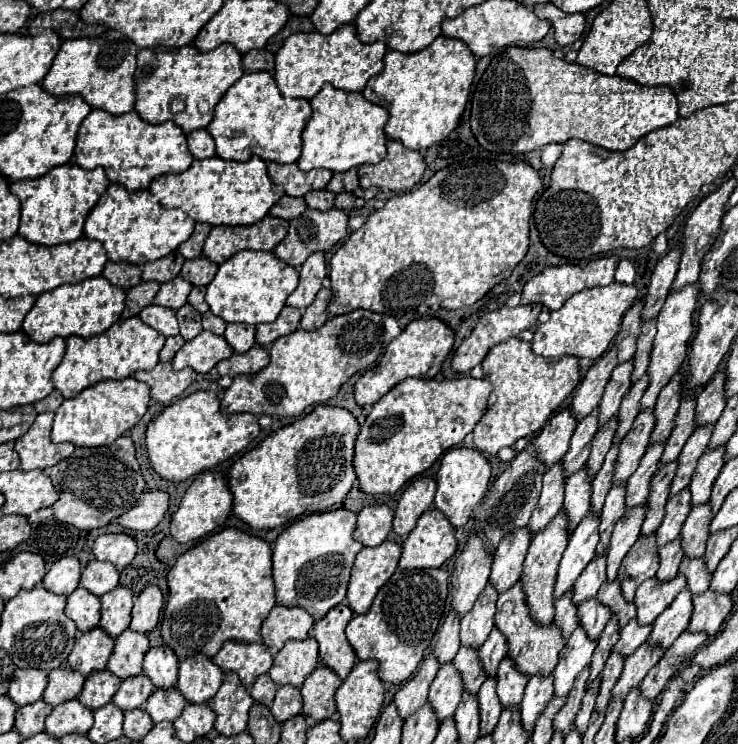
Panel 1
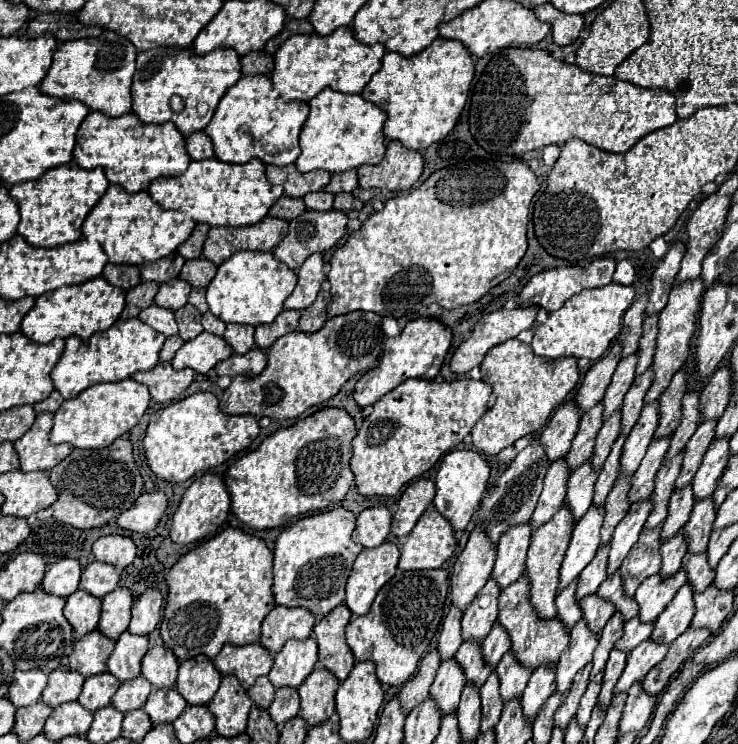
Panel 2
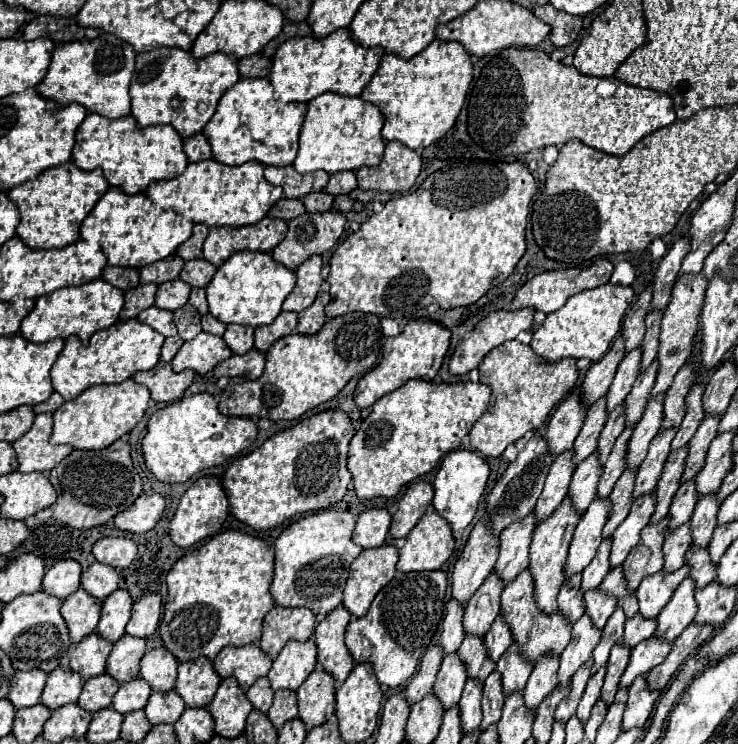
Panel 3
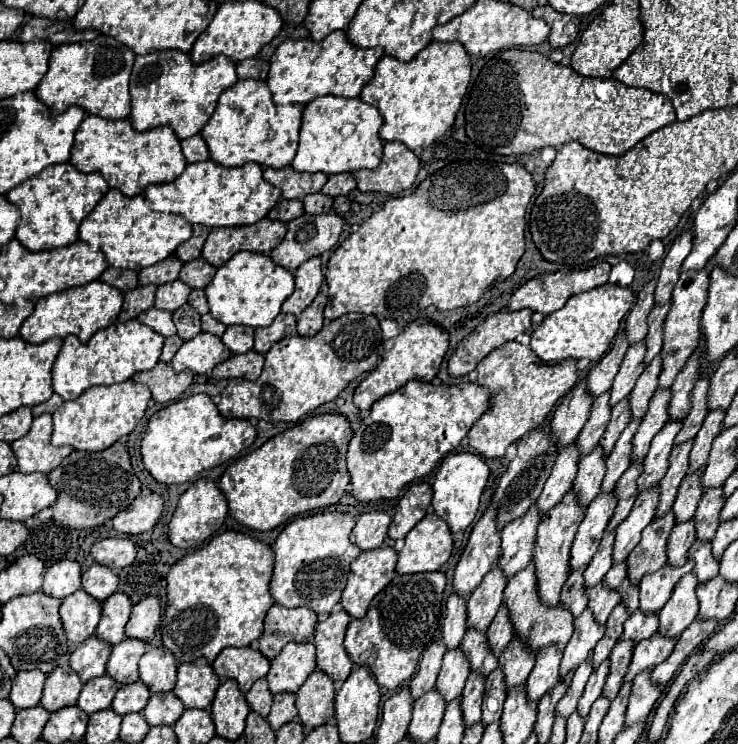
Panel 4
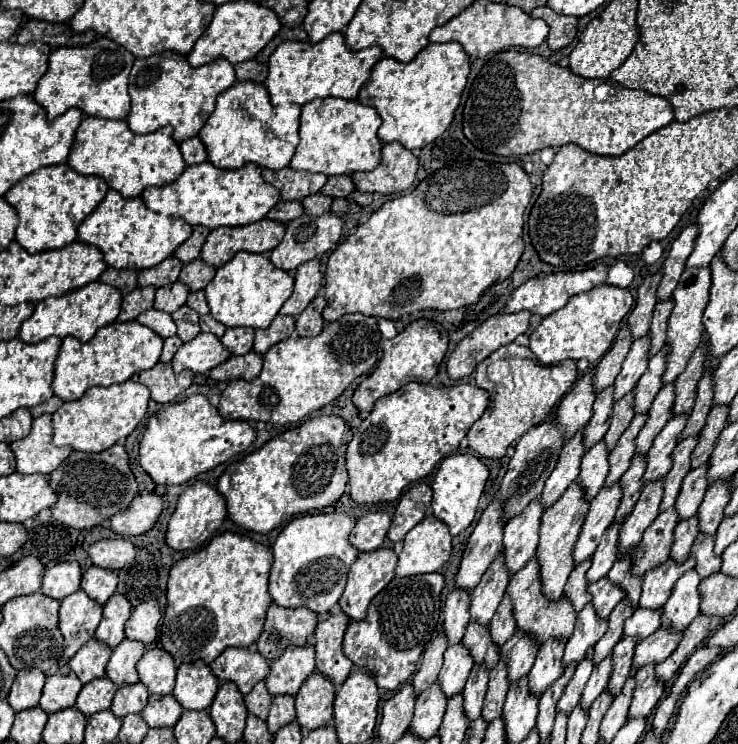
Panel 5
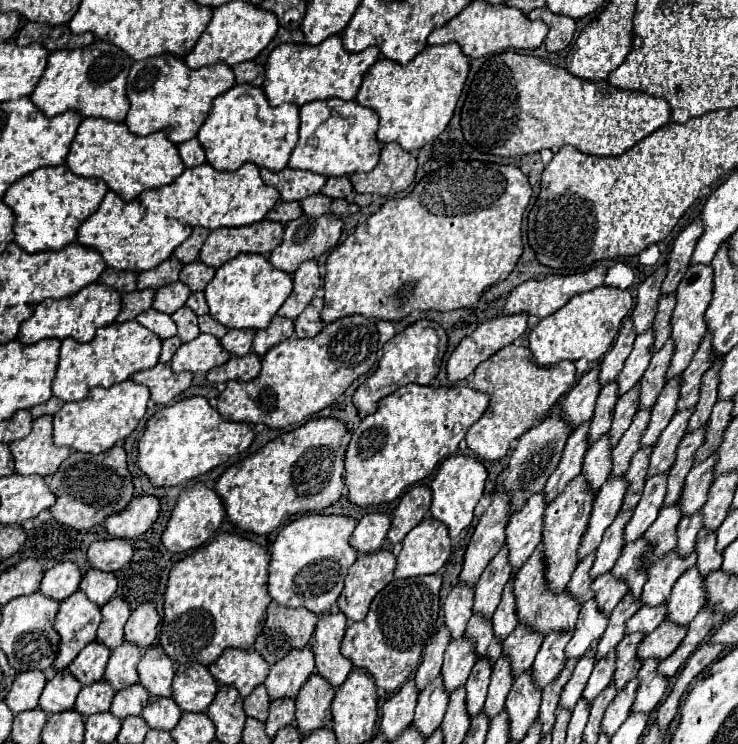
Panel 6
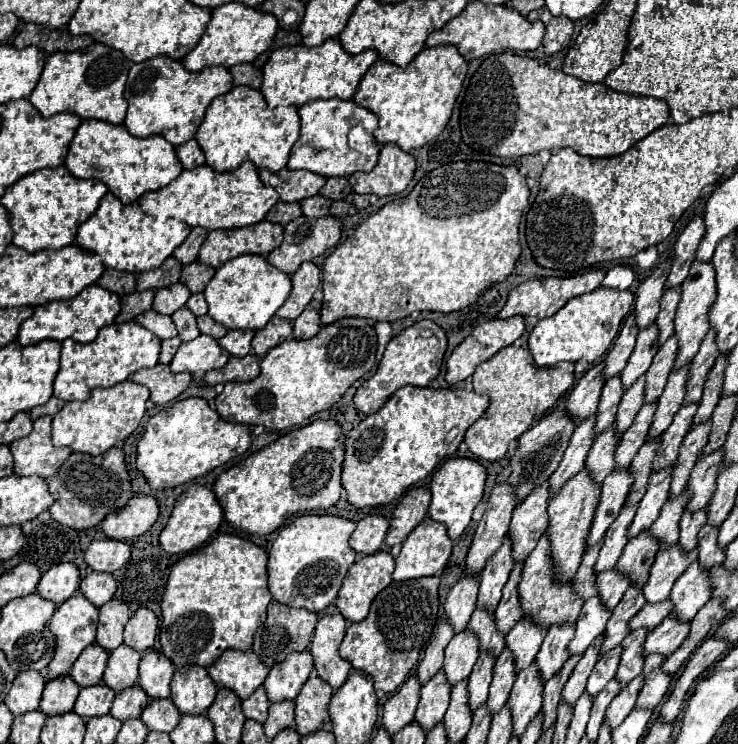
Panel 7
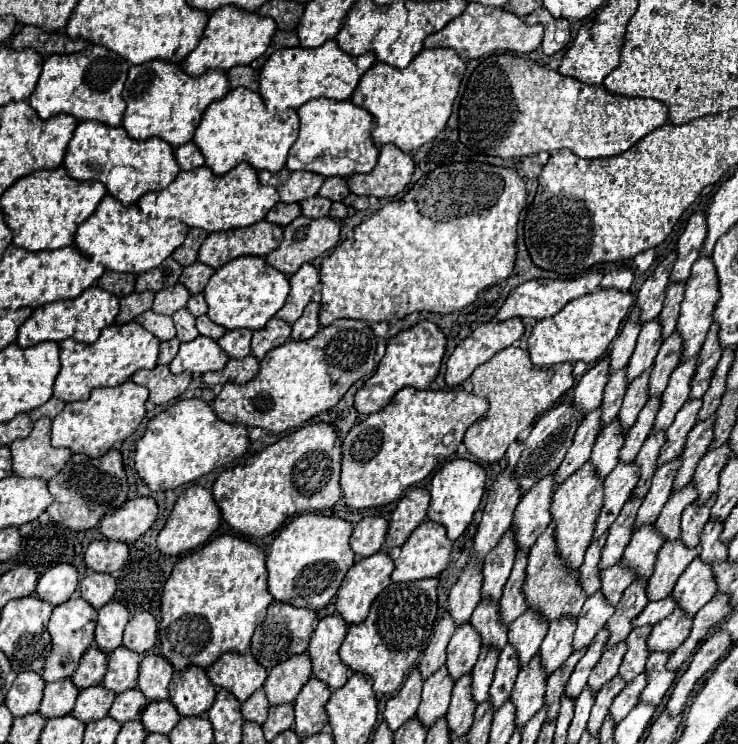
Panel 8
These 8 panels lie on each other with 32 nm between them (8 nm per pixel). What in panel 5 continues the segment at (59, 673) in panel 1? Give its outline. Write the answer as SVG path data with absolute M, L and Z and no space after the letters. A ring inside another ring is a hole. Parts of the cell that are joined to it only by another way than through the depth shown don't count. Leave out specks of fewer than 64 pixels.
M58 670L54 676L46 680L40 698L40 708L44 708L44 712L48 714L64 708L72 708L76 704L76 696L80 690L82 690L82 682L76 678L74 672Z

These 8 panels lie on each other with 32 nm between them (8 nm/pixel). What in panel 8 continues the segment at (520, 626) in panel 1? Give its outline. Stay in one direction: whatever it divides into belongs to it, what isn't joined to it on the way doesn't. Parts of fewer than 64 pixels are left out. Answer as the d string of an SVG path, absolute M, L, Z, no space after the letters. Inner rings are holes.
M554 522L548 524L548 528L540 534L540 540L530 550L528 566L526 566L526 582L524 582L524 594L528 600L528 606L536 606L548 620L556 620L560 616L576 616L580 614L582 604L586 602L584 592L580 592L580 586L576 584L578 570L572 570L560 560L556 554L556 542L554 542Z

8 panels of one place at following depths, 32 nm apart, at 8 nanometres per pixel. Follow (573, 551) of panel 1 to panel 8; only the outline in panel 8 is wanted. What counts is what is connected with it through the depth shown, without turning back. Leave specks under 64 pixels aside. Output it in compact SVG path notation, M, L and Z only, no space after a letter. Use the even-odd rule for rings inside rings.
M636 462L618 464L618 466L606 476L604 506L602 506L602 512L600 512L600 516L598 516L594 540L598 540L598 536L610 528L612 520L616 520L616 516L620 514L620 508L622 508L622 506L626 504L626 500L632 496L632 488L636 488L636 480L638 480Z

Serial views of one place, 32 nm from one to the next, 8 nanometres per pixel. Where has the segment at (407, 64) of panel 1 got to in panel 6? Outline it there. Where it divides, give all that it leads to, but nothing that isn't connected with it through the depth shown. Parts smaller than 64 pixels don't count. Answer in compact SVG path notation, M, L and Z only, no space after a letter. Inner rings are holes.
M456 44L428 46L406 68L392 60L380 58L370 70L368 78L360 86L356 100L362 106L372 108L380 116L380 128L376 138L382 144L396 142L404 150L420 150L424 142L432 142L448 126L456 102L460 98L464 80L468 74L468 58Z

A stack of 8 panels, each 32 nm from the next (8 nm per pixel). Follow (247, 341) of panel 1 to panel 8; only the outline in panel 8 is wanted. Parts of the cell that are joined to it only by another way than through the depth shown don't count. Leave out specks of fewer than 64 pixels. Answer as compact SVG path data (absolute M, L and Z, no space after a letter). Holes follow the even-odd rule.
M228 330L220 340L218 346L230 356L230 358L246 358L250 354L250 330Z

